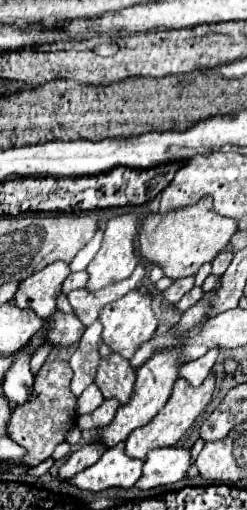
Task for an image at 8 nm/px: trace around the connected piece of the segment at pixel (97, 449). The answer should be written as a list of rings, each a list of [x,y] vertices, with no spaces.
[[[96,442],[96,444],[88,444],[88,446],[82,446],[78,448],[76,452],[70,454],[68,462],[60,468],[60,480],[62,480],[62,474],[64,476],[74,476],[76,472],[92,466],[94,462],[100,460],[100,456],[106,452],[106,446],[102,442]]]

